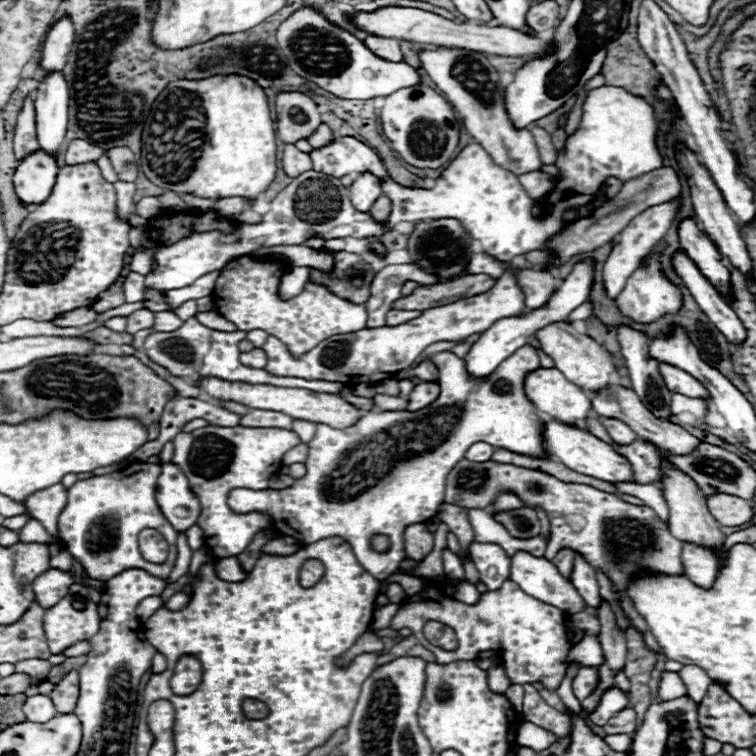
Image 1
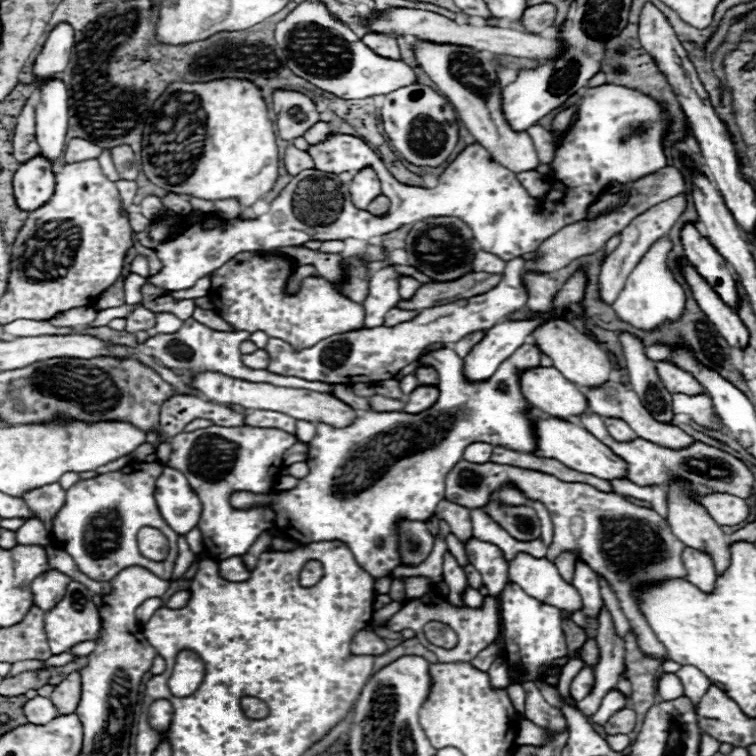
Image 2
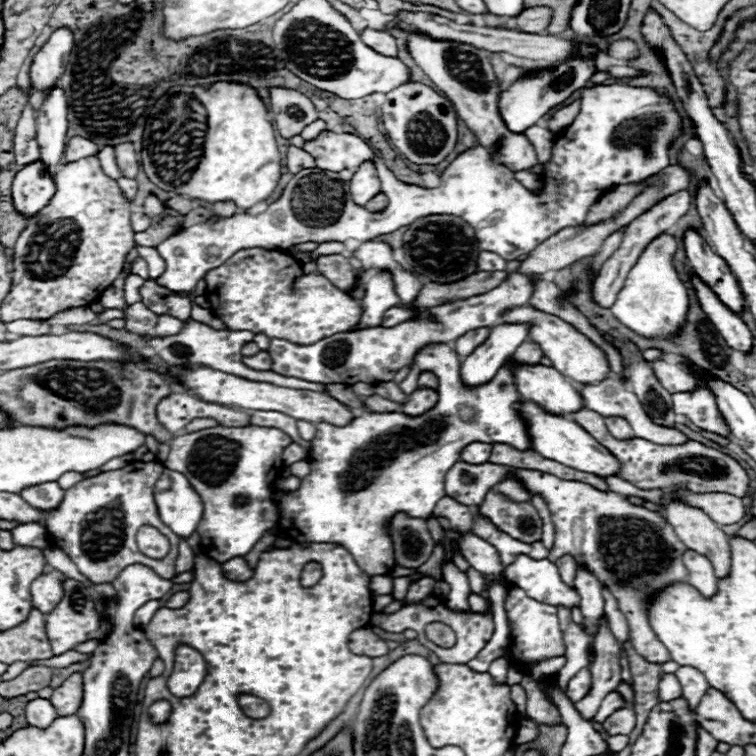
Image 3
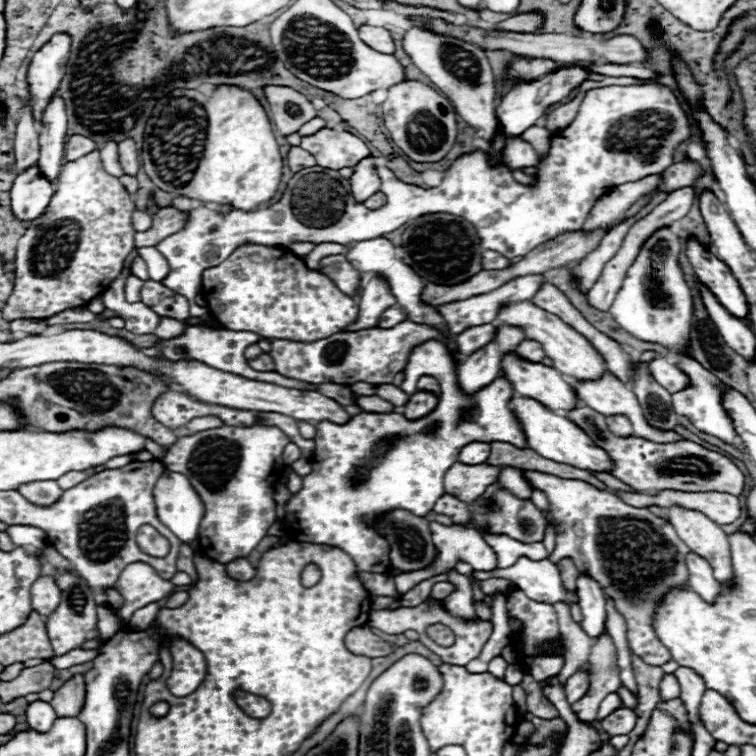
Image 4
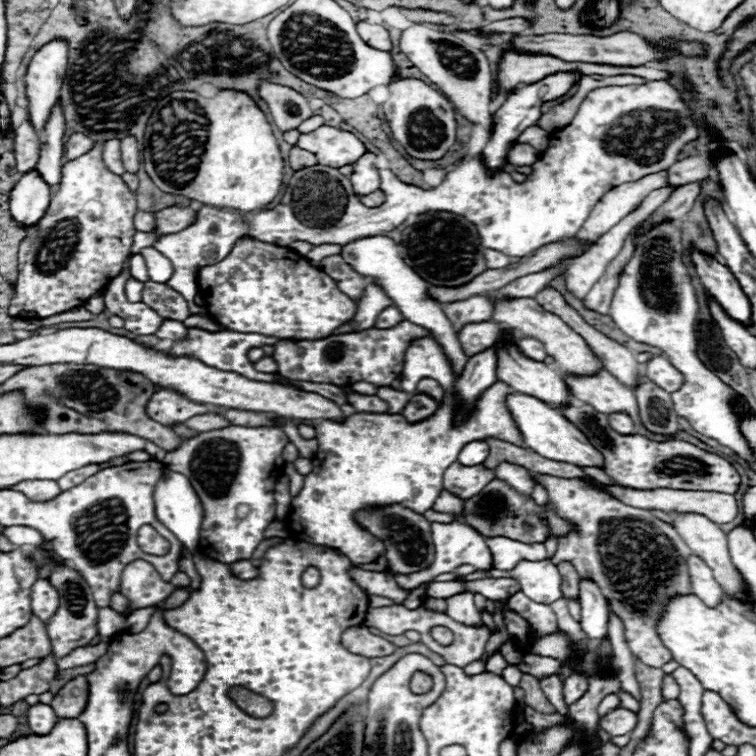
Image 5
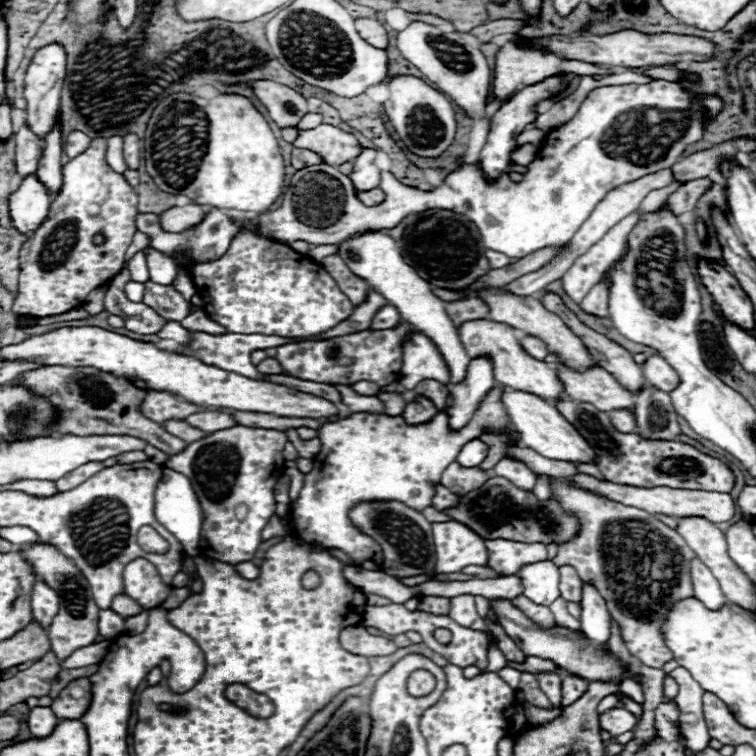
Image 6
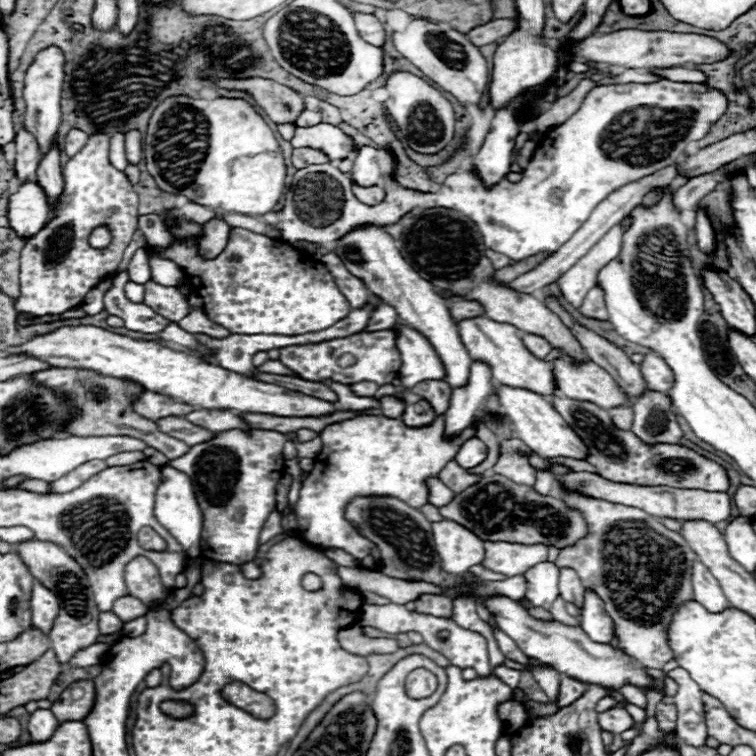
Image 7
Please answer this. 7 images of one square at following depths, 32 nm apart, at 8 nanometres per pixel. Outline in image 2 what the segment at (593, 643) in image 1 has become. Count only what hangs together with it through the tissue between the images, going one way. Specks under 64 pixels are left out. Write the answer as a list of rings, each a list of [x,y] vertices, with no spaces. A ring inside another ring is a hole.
[[[588,638],[588,640],[584,642],[584,646],[580,648],[578,654],[580,654],[580,658],[584,660],[586,666],[594,666],[594,664],[598,662],[598,658],[600,658],[600,650],[598,650],[596,640],[594,640],[594,638]]]

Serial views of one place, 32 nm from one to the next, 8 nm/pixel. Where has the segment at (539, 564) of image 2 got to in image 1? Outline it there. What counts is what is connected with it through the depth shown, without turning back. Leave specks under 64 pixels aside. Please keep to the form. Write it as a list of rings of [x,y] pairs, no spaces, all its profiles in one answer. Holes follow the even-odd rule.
[[[516,552],[510,564],[510,580],[516,582],[528,596],[566,610],[568,614],[584,612],[587,608],[576,588],[546,558]]]

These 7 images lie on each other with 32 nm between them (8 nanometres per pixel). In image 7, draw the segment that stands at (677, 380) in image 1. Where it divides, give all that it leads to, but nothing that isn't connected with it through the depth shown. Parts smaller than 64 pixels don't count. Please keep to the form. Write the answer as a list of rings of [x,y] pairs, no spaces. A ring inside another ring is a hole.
[[[646,354],[644,362],[640,364],[640,370],[642,370],[646,384],[652,390],[670,392],[670,388],[674,386],[674,372],[668,368],[668,364],[658,354]]]

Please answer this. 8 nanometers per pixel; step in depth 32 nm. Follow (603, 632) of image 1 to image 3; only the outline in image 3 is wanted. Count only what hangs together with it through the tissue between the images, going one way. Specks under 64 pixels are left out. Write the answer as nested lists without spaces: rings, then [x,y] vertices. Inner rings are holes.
[[[604,614],[600,620],[600,630],[594,636],[594,658],[590,662],[592,692],[588,692],[588,696],[584,696],[584,700],[574,704],[574,708],[586,720],[592,720],[592,716],[596,714],[604,696],[618,688],[620,672],[622,672],[620,656],[622,656],[622,648],[616,642],[616,638],[612,636],[610,626],[608,626],[608,616]]]

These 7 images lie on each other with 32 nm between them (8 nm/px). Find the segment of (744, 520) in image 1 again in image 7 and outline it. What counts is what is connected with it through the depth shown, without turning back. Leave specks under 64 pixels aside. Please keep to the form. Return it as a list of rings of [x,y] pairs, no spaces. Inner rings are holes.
[[[570,472],[566,476],[558,476],[558,482],[566,486],[568,490],[578,490],[586,496],[604,498],[614,504],[634,506],[650,516],[664,516],[664,518],[676,518],[676,520],[708,520],[712,524],[728,520],[732,514],[732,498],[726,492],[706,492],[706,490],[678,490],[678,488],[640,488],[634,484],[616,484],[610,480],[604,480],[590,472]]]

